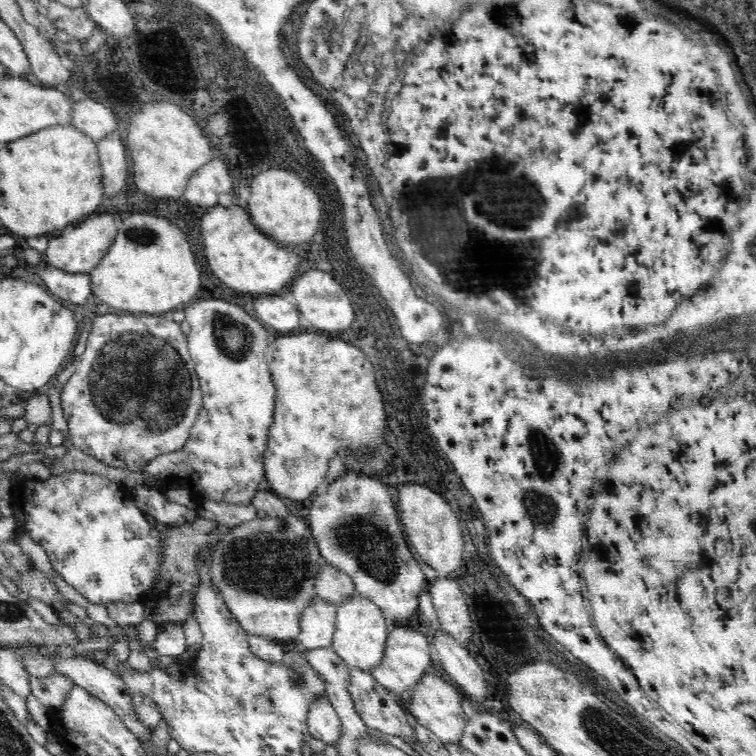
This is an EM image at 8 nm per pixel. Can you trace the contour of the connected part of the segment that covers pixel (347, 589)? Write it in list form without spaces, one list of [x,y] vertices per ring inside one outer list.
[[[329,564],[322,566],[315,590],[320,599],[335,605],[342,604],[356,592],[353,579]]]

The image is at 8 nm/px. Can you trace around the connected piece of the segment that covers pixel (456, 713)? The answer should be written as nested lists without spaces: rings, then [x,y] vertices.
[[[428,673],[415,684],[411,693],[409,710],[415,716],[416,721],[430,729],[446,745],[457,743],[467,719],[462,709],[463,698],[458,692],[458,688],[454,684],[443,680],[440,675]]]

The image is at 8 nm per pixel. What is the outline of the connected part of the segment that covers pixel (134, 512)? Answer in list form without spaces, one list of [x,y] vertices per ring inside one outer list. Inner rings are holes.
[[[61,472],[43,481],[28,480],[19,507],[26,517],[22,532],[28,532],[36,543],[44,547],[55,570],[88,604],[138,602],[139,594],[150,588],[155,567],[159,563],[156,530],[153,520],[134,505],[127,487],[118,486],[116,482],[100,474]]]

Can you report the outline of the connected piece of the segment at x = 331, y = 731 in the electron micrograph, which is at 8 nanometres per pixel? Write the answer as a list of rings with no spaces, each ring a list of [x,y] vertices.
[[[329,699],[310,706],[309,730],[312,737],[322,740],[325,746],[337,746],[342,736],[341,721]]]

